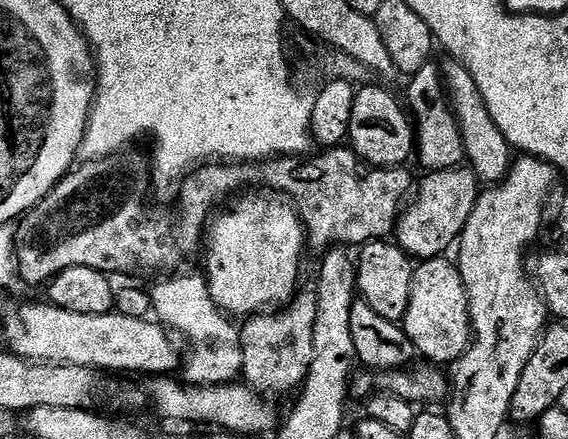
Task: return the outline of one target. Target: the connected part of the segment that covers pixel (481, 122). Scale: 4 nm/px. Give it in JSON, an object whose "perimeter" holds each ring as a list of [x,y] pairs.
{"perimeter":[[[447,59],[444,62],[441,65],[443,88],[447,91],[447,99],[459,124],[466,164],[484,186],[498,185],[504,175],[511,170],[513,160],[511,144],[493,123],[493,117],[489,115],[489,109],[485,107],[485,101],[481,99],[481,93],[477,91],[477,85],[473,83],[469,71],[458,61]]]}

